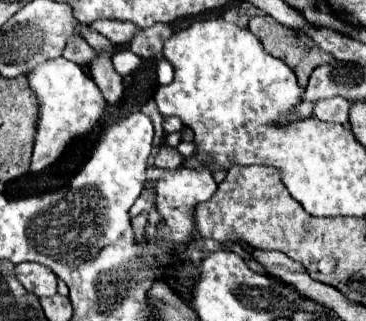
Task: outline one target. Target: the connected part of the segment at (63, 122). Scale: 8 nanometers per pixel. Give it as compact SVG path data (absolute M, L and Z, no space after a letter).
M65 58L47 60L29 72L29 84L39 100L39 128L37 142L31 156L29 172L41 172L51 166L71 140L85 136L103 118L107 102L99 92L97 84L79 68L75 62Z

